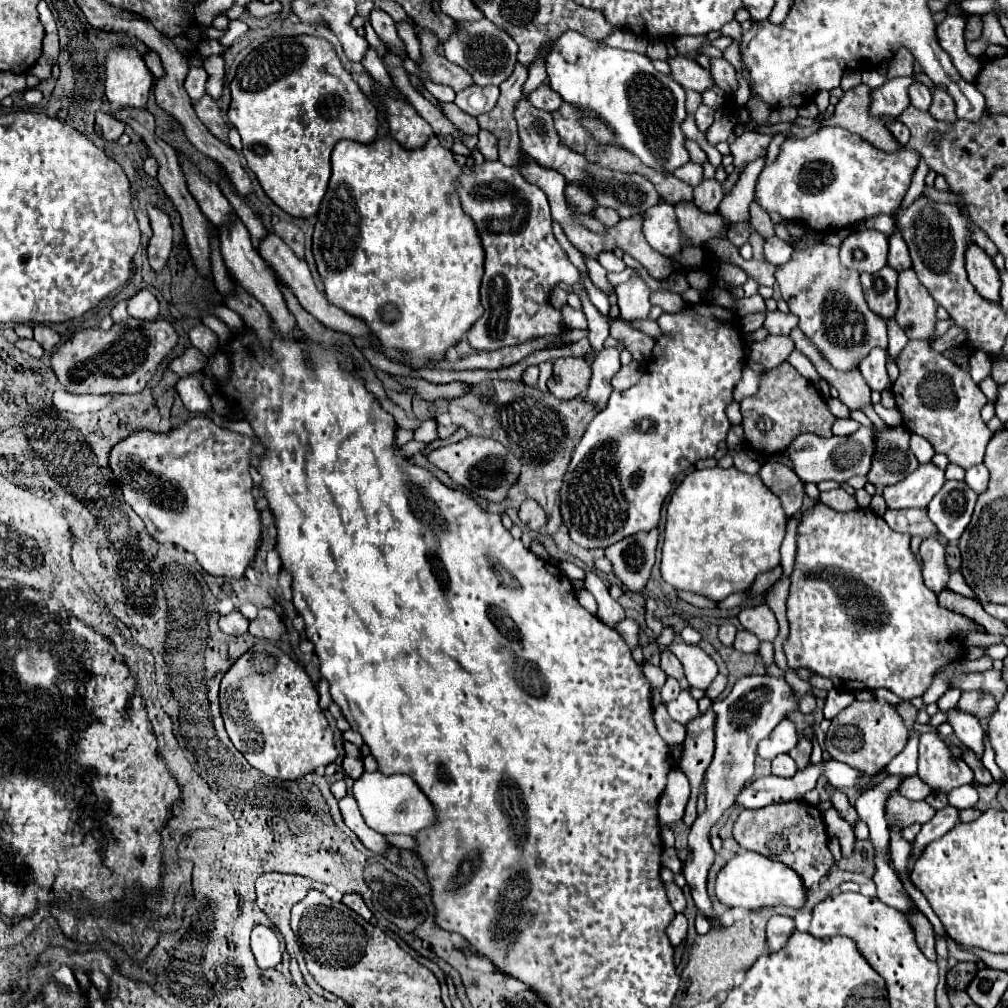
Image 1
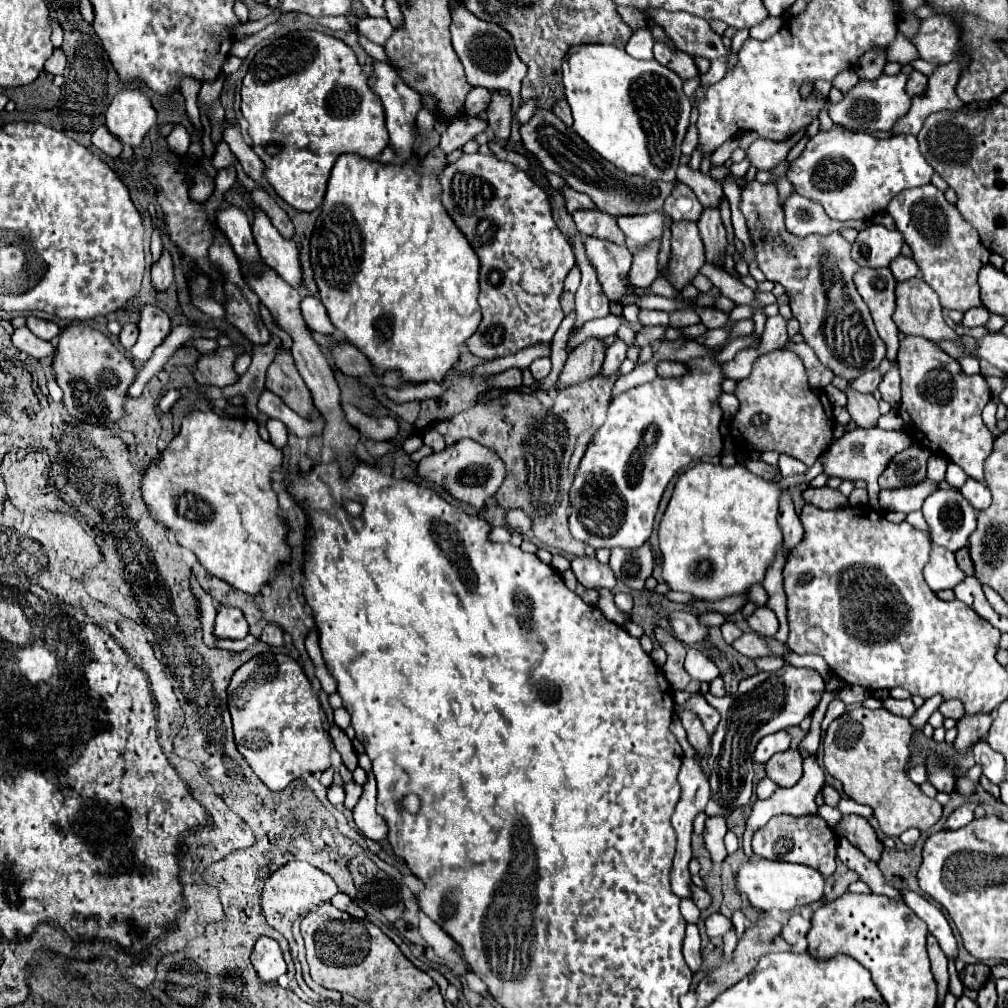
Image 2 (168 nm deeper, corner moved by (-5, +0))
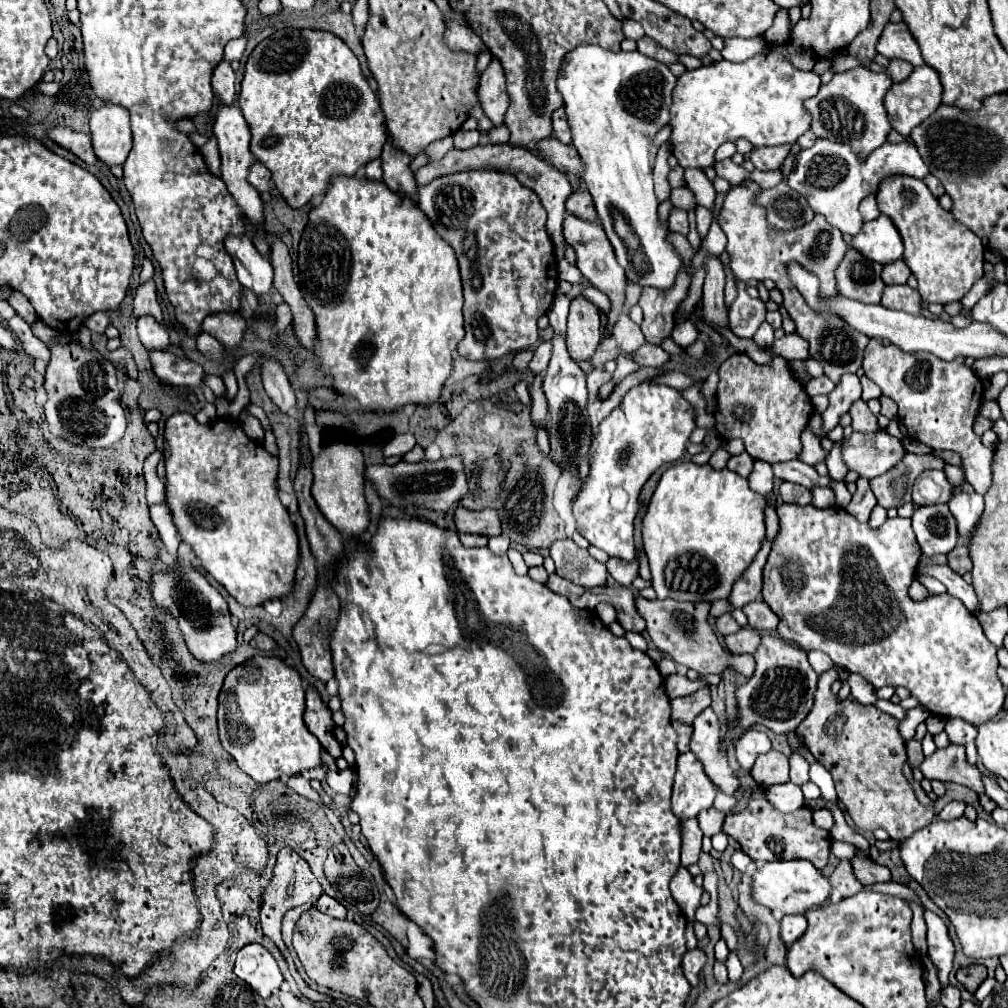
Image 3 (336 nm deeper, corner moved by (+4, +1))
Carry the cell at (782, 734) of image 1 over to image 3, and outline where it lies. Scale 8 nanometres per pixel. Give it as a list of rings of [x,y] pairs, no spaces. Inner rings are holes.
[[[748,730],[740,738],[740,742],[736,742],[736,758],[738,758],[740,766],[746,770],[750,770],[754,766],[754,762],[760,754],[770,752],[770,750],[772,750],[770,738],[762,730]]]

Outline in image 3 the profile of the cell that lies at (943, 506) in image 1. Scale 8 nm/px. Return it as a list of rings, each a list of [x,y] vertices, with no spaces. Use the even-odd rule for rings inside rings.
[[[948,504],[918,506],[912,516],[912,528],[926,556],[948,554],[958,542],[956,518]]]

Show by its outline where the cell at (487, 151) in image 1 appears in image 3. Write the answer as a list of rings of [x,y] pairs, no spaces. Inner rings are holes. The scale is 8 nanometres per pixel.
[[[494,58],[480,76],[478,100],[480,100],[484,114],[492,120],[492,124],[502,126],[504,114],[508,108],[508,94],[506,94],[504,70],[502,70],[498,58]]]

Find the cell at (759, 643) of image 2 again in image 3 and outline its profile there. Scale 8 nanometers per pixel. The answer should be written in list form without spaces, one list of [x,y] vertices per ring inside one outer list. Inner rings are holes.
[[[740,628],[736,634],[726,636],[726,646],[732,654],[754,654],[760,646],[760,632],[752,628]]]

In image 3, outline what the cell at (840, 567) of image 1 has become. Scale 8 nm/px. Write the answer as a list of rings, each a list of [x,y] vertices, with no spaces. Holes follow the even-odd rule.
[[[780,504],[776,508],[776,512],[778,512],[778,518],[780,518],[780,532],[778,532],[776,540],[772,542],[772,550],[770,550],[768,562],[764,566],[762,598],[776,612],[776,616],[780,618],[778,634],[780,634],[780,638],[784,642],[792,642],[792,644],[800,646],[806,652],[822,650],[824,654],[828,654],[832,658],[834,664],[846,668],[848,672],[860,674],[874,688],[904,686],[904,688],[910,690],[910,694],[924,708],[928,708],[932,714],[938,714],[938,716],[944,716],[944,718],[962,718],[962,720],[966,720],[966,722],[970,722],[974,726],[980,726],[980,722],[986,722],[996,712],[1000,712],[1000,708],[1004,704],[1004,688],[1002,688],[1000,678],[996,676],[996,670],[998,670],[996,646],[984,636],[978,618],[974,614],[968,614],[968,610],[964,610],[964,604],[958,598],[952,598],[950,594],[928,596],[922,602],[916,602],[916,600],[912,600],[908,596],[908,588],[914,582],[914,572],[916,572],[916,566],[920,562],[920,556],[922,556],[922,550],[920,550],[920,546],[916,542],[916,534],[912,530],[910,518],[900,518],[900,516],[888,518],[880,528],[872,528],[870,524],[858,522],[844,508],[838,508],[838,506],[814,508],[814,506],[798,506],[798,504]]]

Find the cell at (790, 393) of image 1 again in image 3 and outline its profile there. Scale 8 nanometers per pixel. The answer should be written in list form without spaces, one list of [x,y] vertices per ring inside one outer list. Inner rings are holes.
[[[732,354],[720,366],[716,394],[716,430],[722,438],[740,438],[746,452],[770,464],[794,460],[802,452],[802,432],[812,416],[812,402],[804,384],[794,376],[790,362],[774,356],[770,364],[756,364],[746,354]]]

